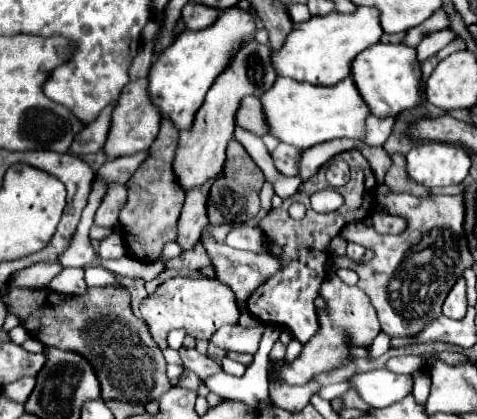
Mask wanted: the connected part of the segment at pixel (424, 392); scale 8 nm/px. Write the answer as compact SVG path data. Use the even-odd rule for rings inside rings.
M416 371L414 373L414 397L416 397L416 401L424 403L428 399L428 393L430 393L428 375L424 371Z

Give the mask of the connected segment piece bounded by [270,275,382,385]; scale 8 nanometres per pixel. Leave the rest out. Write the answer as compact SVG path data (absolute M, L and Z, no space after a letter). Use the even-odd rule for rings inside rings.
M328 275L320 287L320 297L324 299L326 307L318 309L318 323L320 329L316 335L302 345L300 357L296 357L292 363L288 361L272 361L272 377L278 383L288 383L288 385L306 385L312 377L320 373L328 373L332 369L338 369L354 359L352 355L352 345L356 347L368 347L372 345L374 337L382 331L376 309L370 303L370 297L358 289L358 285L346 285L338 275Z

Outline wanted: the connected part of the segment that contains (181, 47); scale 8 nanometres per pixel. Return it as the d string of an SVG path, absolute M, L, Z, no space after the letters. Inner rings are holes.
M232 7L224 11L210 29L180 33L176 41L164 53L160 53L148 75L148 95L160 115L164 119L170 119L178 131L188 131L214 79L224 71L224 67L228 67L236 49L254 37L254 31L256 27L252 15L248 11Z

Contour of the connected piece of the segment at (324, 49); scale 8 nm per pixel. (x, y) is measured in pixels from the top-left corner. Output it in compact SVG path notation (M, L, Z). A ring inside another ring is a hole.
M358 7L354 15L330 13L318 15L310 21L296 23L284 45L272 51L272 67L278 77L290 77L296 81L306 81L312 85L334 85L336 81L350 75L352 59L366 47L380 41L382 29L376 17L376 9Z

